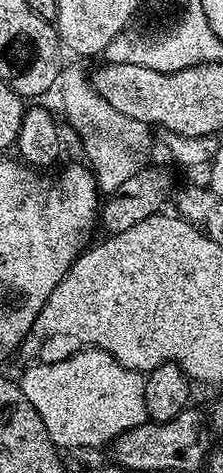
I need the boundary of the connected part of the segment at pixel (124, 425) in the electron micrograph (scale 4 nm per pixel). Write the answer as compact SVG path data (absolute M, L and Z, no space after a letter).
M103 352L98 356L99 366L91 363L89 355L79 354L75 362L67 362L64 366L31 366L24 372L23 378L21 377L23 394L29 400L29 404L37 408L37 416L45 424L56 447L99 446L102 442L107 444L129 428L148 421L143 387L144 375L136 370L128 370L111 354Z

